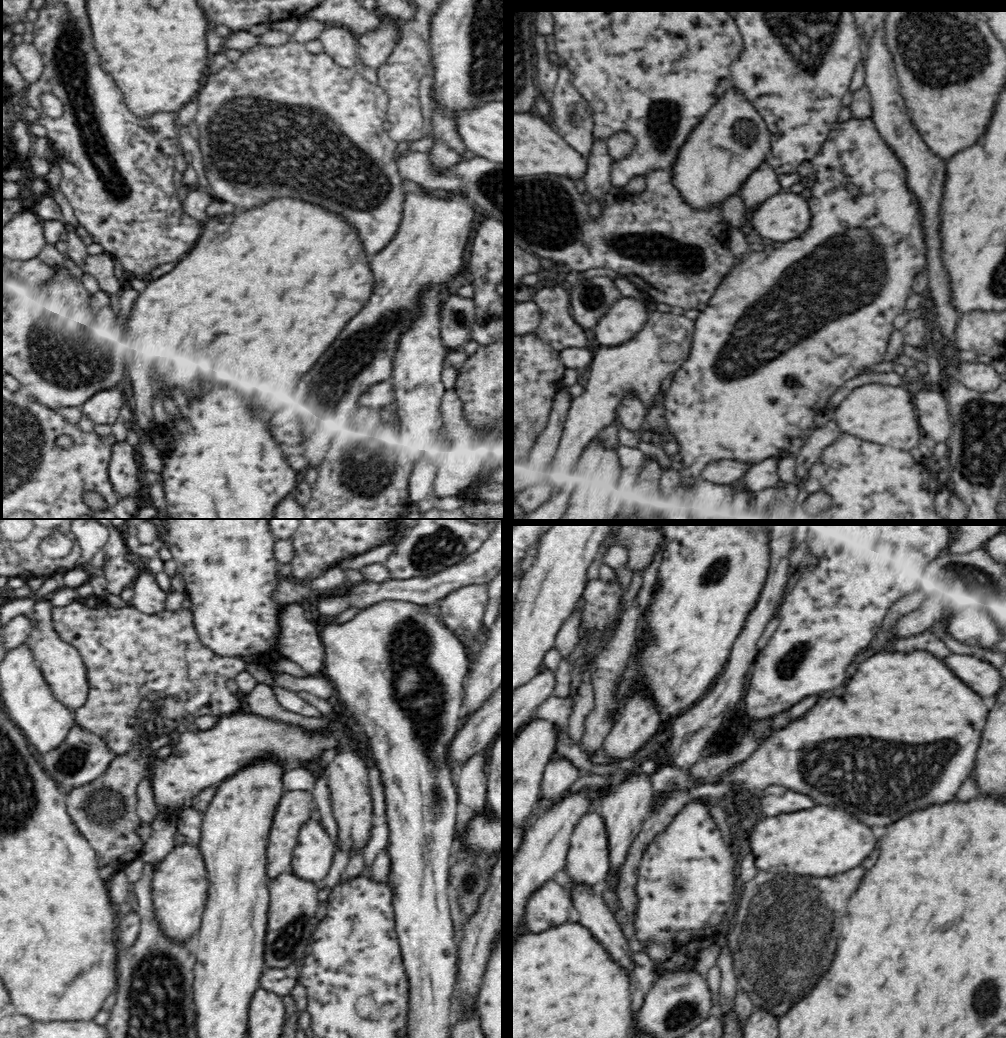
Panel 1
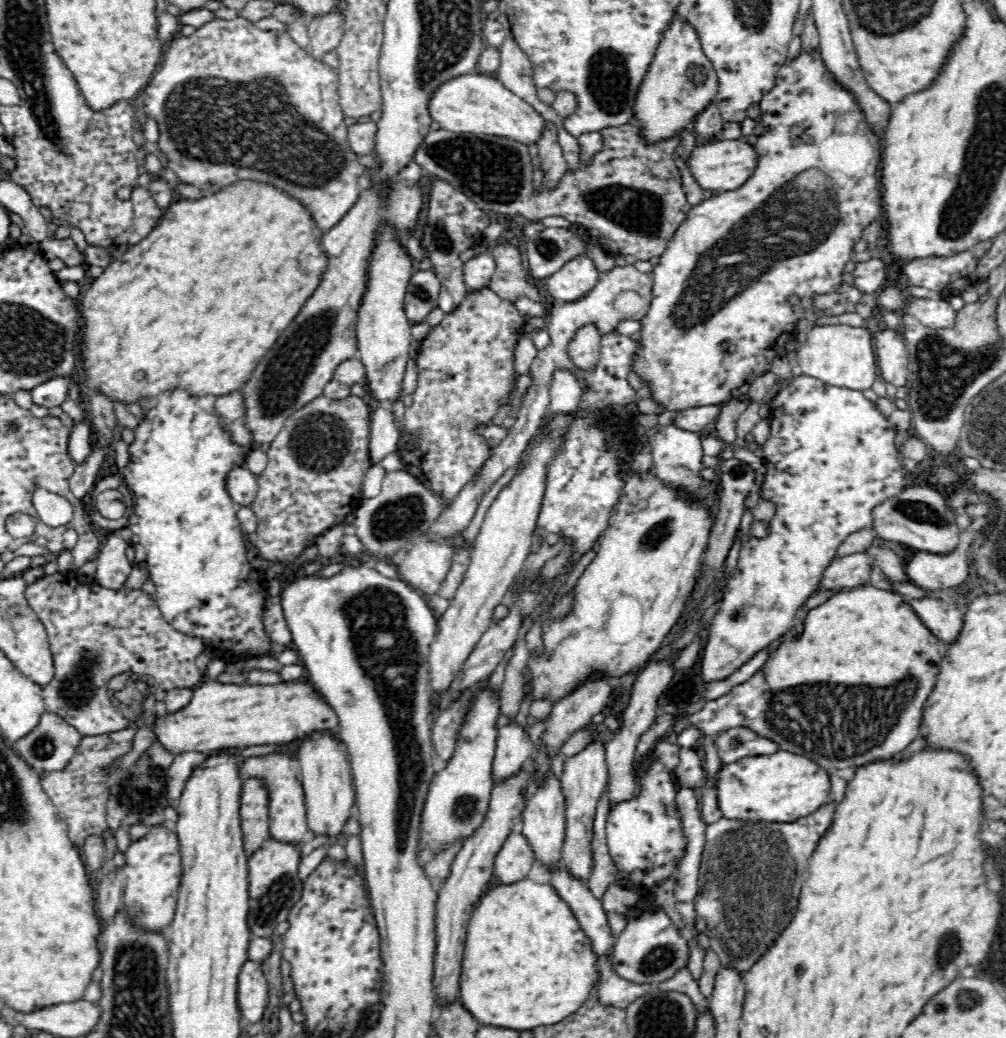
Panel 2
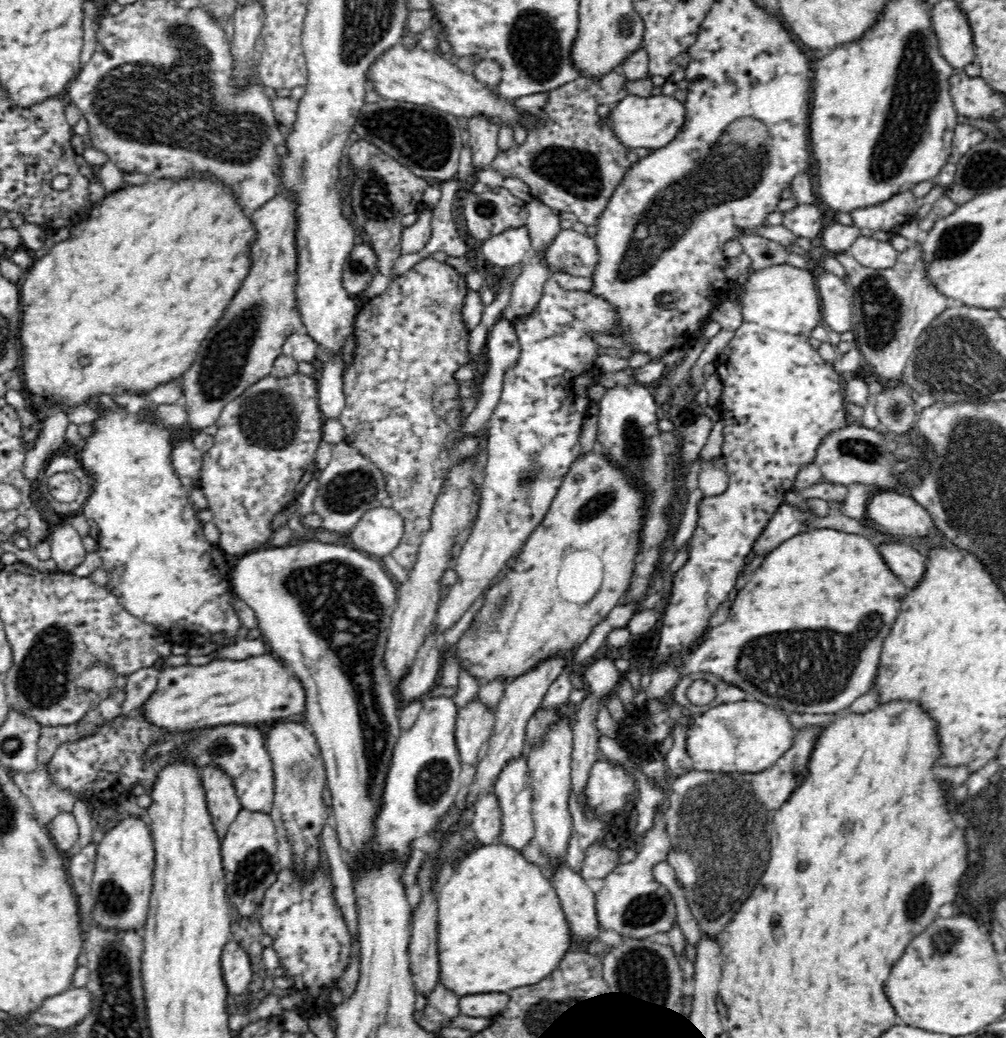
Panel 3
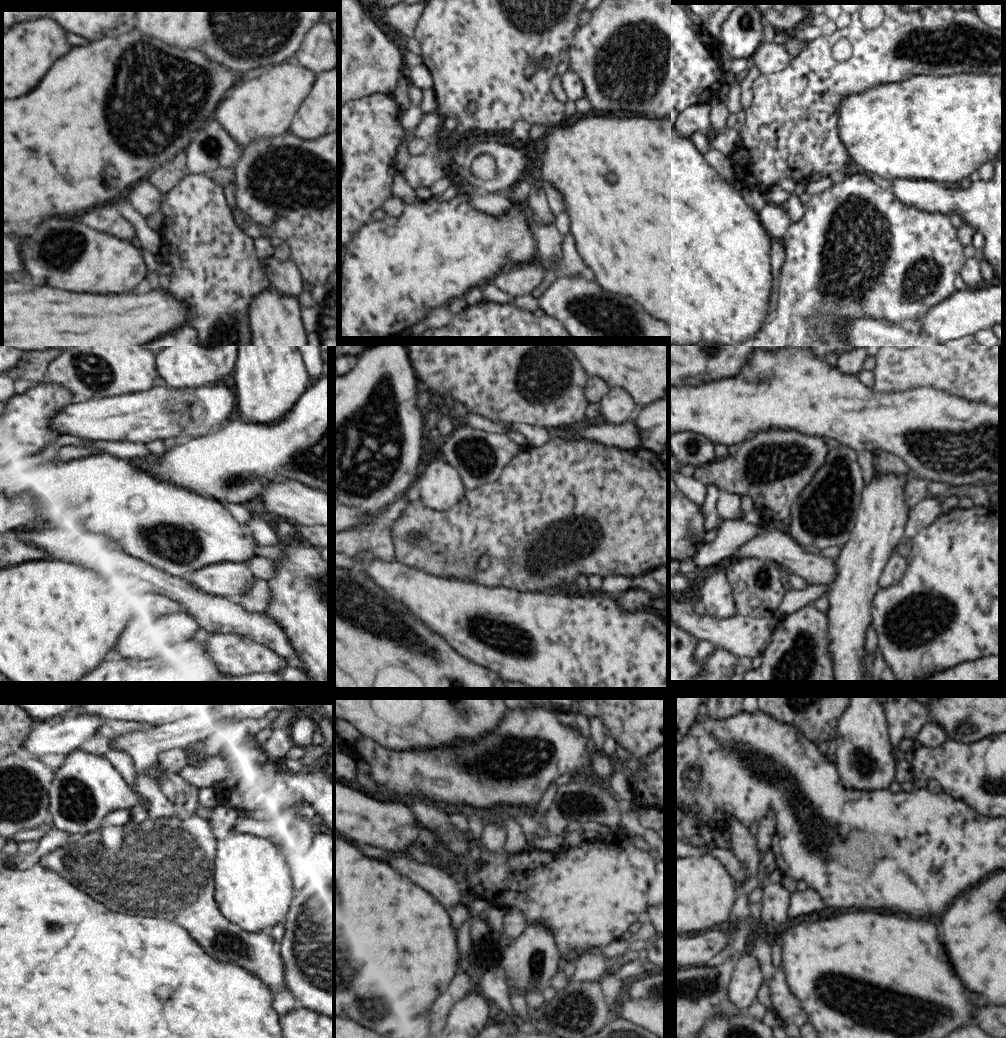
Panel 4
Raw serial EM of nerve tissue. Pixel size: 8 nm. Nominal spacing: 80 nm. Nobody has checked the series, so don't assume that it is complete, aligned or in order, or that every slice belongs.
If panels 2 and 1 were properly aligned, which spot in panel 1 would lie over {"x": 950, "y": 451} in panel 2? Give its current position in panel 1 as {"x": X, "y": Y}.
{"x": 987, "y": 511}

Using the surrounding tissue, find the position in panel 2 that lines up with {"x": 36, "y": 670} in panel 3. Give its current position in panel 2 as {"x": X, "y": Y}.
{"x": 72, "y": 680}

